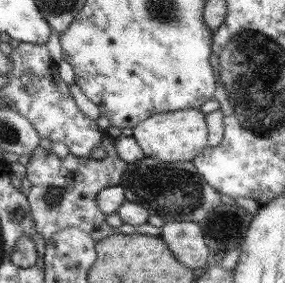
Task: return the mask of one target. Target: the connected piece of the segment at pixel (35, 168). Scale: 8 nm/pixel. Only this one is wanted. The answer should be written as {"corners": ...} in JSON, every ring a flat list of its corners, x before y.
{"corners":[[36,147,29,159,25,165,25,177,30,182,31,188,28,193,30,211,35,230,42,239,48,241,55,233,67,227,84,231,95,243,109,235,119,233,118,228,113,228,106,223,104,213,96,203,98,192,119,186,121,182,121,175,127,164,116,155,116,151,114,151,114,161,86,159,86,157,70,154,64,159,58,159,52,152,46,153,42,147]]}

